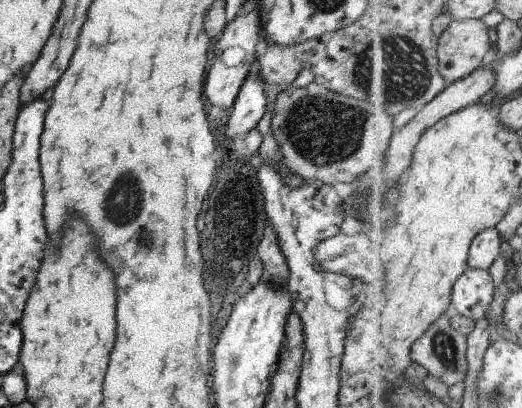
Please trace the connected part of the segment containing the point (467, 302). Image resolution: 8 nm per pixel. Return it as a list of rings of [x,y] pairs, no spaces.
[[[469,267],[453,289],[452,310],[478,322],[487,318],[493,300],[494,278],[490,272]]]

